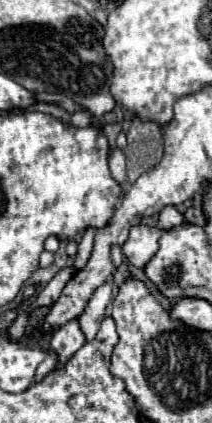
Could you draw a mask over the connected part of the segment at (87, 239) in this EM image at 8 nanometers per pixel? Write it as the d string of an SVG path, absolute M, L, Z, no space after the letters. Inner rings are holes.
M88 228L78 245L77 254L74 259L74 266L77 271L85 267L90 257L93 248L95 231L96 229L94 228Z

